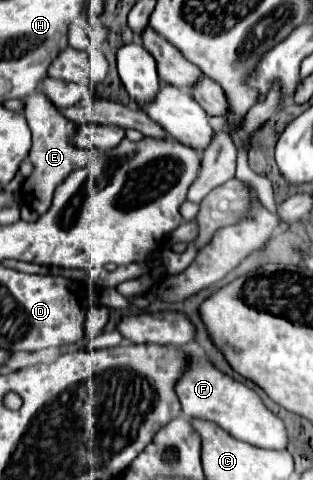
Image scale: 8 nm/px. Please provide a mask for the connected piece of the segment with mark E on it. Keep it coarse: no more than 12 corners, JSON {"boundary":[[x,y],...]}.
{"boundary":[[42,92],[26,96],[34,164],[24,202],[38,214],[100,150],[76,148],[76,124]]}

